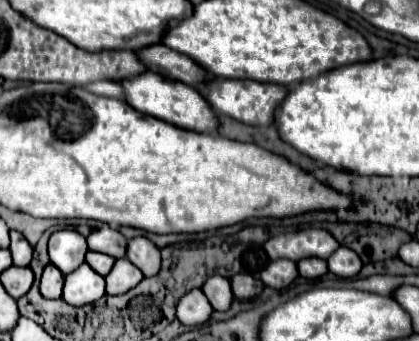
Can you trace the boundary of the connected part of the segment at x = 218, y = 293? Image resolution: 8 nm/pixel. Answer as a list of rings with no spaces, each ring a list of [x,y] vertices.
[[[214,275],[204,283],[202,291],[216,311],[228,311],[230,309],[234,295],[232,295],[228,279],[222,279],[220,275]]]

